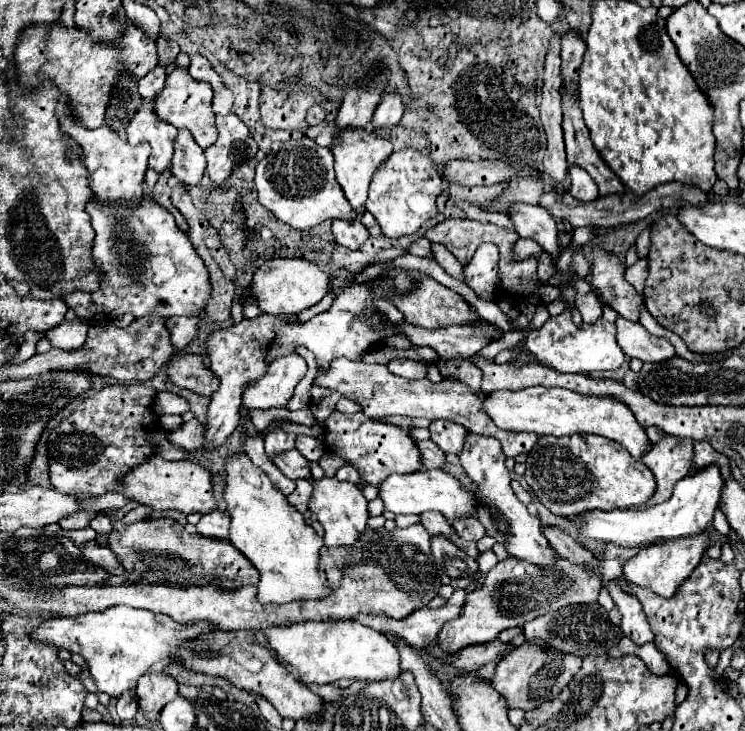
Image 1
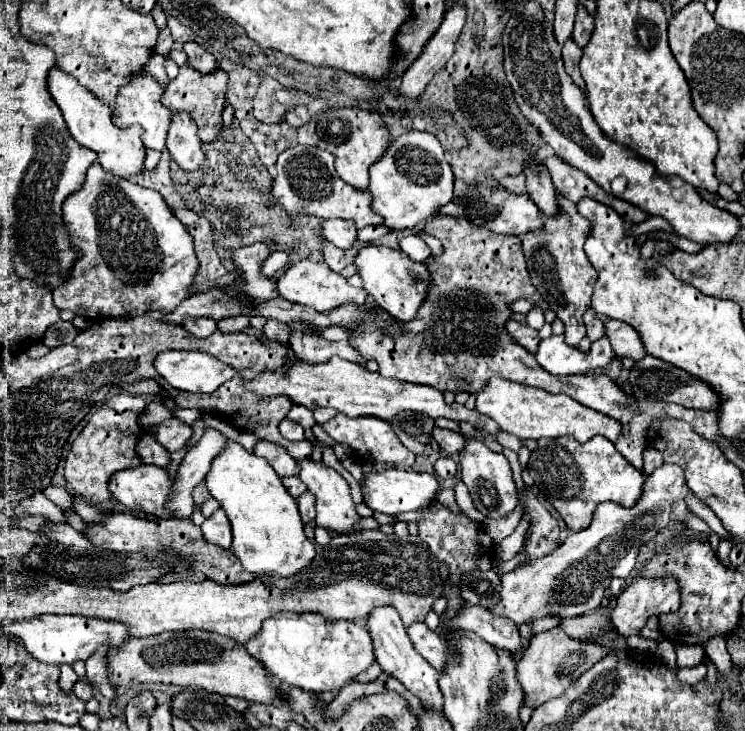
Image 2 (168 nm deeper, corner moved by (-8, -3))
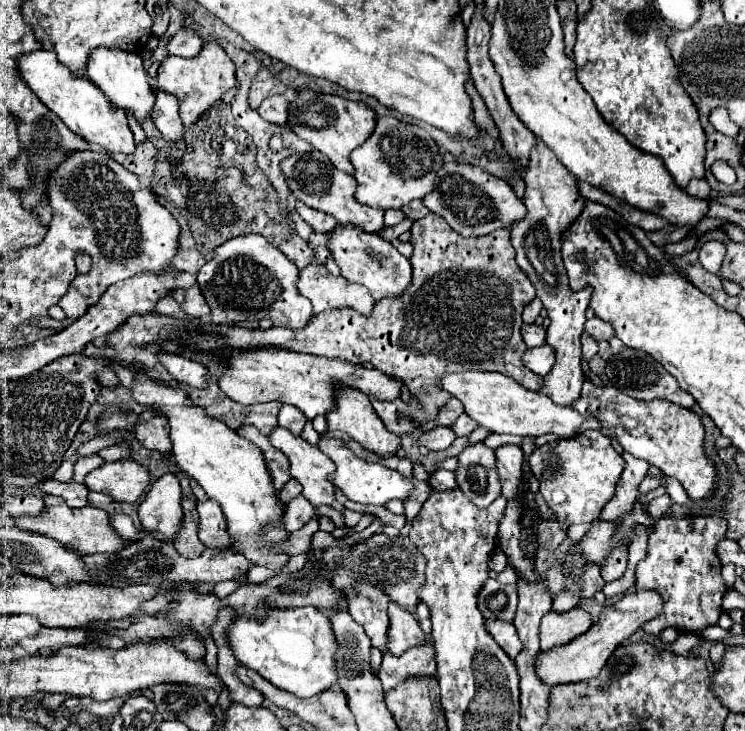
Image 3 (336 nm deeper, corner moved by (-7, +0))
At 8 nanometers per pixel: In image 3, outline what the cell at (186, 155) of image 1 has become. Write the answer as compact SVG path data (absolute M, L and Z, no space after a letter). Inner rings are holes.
M155 89L155 105L151 111L151 119L155 127L161 131L165 141L177 141L183 135L183 123L179 119L179 105L175 95L169 95L167 91Z

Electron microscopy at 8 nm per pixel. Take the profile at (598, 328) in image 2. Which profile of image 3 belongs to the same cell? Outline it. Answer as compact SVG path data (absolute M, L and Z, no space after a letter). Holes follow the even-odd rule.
M583 333L581 335L581 343L583 343L583 359L589 361L597 353L597 341L591 339L587 333Z

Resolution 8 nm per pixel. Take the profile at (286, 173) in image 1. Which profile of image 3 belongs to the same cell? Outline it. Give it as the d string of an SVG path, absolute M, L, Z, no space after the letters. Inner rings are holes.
M311 151L307 155L293 155L283 161L283 173L287 177L287 183L291 185L293 195L299 201L303 201L307 207L323 211L323 213L335 217L339 223L361 225L369 233L377 233L383 229L383 211L355 203L355 199L353 199L355 179L351 175L339 171L323 153Z

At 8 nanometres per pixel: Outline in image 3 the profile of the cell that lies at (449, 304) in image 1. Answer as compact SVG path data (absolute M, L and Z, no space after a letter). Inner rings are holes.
M351 223L335 227L329 235L327 249L331 251L331 257L335 259L337 267L341 269L341 275L351 281L365 285L375 301L391 295L399 295L407 283L411 283L411 263L407 257L399 255L399 251L385 239L381 239L377 233L367 233L363 227L355 227Z

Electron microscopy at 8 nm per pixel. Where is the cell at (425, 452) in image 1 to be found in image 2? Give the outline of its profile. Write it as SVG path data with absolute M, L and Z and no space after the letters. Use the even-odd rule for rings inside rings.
M404 412L404 414L398 414L390 424L396 436L400 438L400 442L408 450L412 450L416 456L426 454L426 446L434 428L432 418L424 414L416 414L416 412Z

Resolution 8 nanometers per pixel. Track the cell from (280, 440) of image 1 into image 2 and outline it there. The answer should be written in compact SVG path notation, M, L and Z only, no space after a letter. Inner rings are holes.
M282 420L280 432L286 440L304 440L304 428L292 420Z

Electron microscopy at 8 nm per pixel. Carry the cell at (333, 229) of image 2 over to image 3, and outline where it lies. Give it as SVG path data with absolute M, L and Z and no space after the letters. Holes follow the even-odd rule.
M295 201L295 211L313 227L315 233L331 233L333 227L337 225L337 221L331 215L321 213L321 211L315 211L315 209L299 203L299 201Z

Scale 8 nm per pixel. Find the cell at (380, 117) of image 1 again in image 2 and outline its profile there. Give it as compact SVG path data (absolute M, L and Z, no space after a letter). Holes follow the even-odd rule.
M456 2L444 16L436 34L428 40L422 54L414 60L414 64L404 72L402 84L398 86L398 98L416 100L422 96L426 86L432 82L434 74L450 60L454 52L454 42L462 32L466 20L466 10L462 2Z

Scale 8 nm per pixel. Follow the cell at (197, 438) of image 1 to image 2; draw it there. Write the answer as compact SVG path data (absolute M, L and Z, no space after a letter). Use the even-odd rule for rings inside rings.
M170 418L162 424L158 424L154 430L148 430L148 434L156 436L158 442L168 450L168 452L176 452L186 448L188 440L192 438L192 426L184 424L178 418Z

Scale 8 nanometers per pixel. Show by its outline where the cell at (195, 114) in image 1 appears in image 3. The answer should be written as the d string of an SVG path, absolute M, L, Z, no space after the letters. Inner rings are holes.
M215 41L205 43L199 55L195 55L193 59L167 55L157 75L157 87L173 93L179 99L179 115L187 127L193 125L203 115L203 111L207 111L233 85L235 85L235 65L223 51L223 47Z

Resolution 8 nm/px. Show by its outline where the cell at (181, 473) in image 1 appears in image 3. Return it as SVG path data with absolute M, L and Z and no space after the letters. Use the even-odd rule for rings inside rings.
M121 459L103 463L99 469L91 471L85 477L85 485L89 491L111 495L119 503L135 503L149 485L149 473L135 461Z

